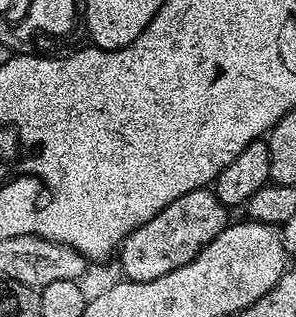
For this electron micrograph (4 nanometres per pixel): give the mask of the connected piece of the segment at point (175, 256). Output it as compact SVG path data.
M213 189L184 192L180 200L172 200L172 204L156 212L148 224L140 224L118 247L116 259L122 265L121 277L131 282L147 282L168 276L168 272L176 272L176 268L184 268L184 264L224 232L228 224L226 214L228 207L216 197Z

